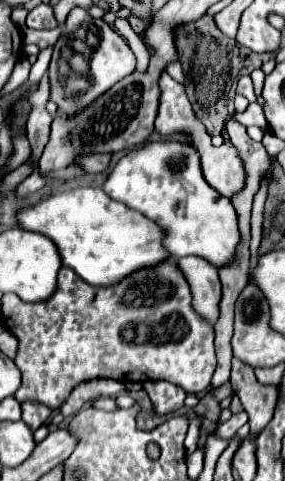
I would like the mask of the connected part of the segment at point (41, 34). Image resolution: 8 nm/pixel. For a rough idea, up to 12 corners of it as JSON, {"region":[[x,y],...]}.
{"region":[[62,28],[24,30],[26,44],[40,48],[56,44]]}

